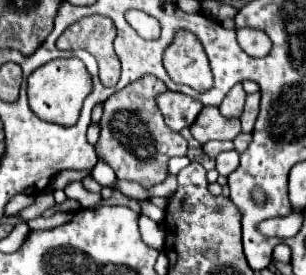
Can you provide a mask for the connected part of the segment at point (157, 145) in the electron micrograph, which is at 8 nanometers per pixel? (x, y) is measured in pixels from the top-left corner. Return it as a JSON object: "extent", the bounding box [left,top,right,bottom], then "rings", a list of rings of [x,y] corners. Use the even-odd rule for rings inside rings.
{"extent":[95,75,187,189],"rings":[[[143,75],[105,101],[105,111],[99,121],[101,135],[95,145],[97,155],[111,165],[119,179],[135,181],[145,189],[151,189],[167,179],[167,163],[171,157],[187,155],[187,141],[163,123],[163,117],[155,107],[155,95],[165,89],[165,83],[155,79],[155,75]]]}

